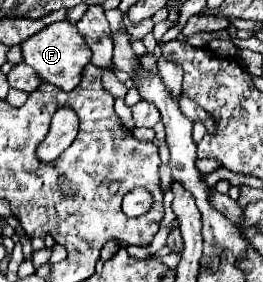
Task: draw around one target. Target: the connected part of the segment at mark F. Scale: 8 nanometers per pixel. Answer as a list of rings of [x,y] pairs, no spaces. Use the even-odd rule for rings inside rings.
[[[67,20],[49,24],[45,30],[33,34],[19,46],[23,52],[23,62],[29,64],[43,82],[49,82],[49,84],[53,84],[61,90],[67,90],[67,92],[77,86],[77,82],[81,80],[81,70],[91,60],[91,50],[87,48],[85,40],[77,32],[75,24],[71,24]]]

